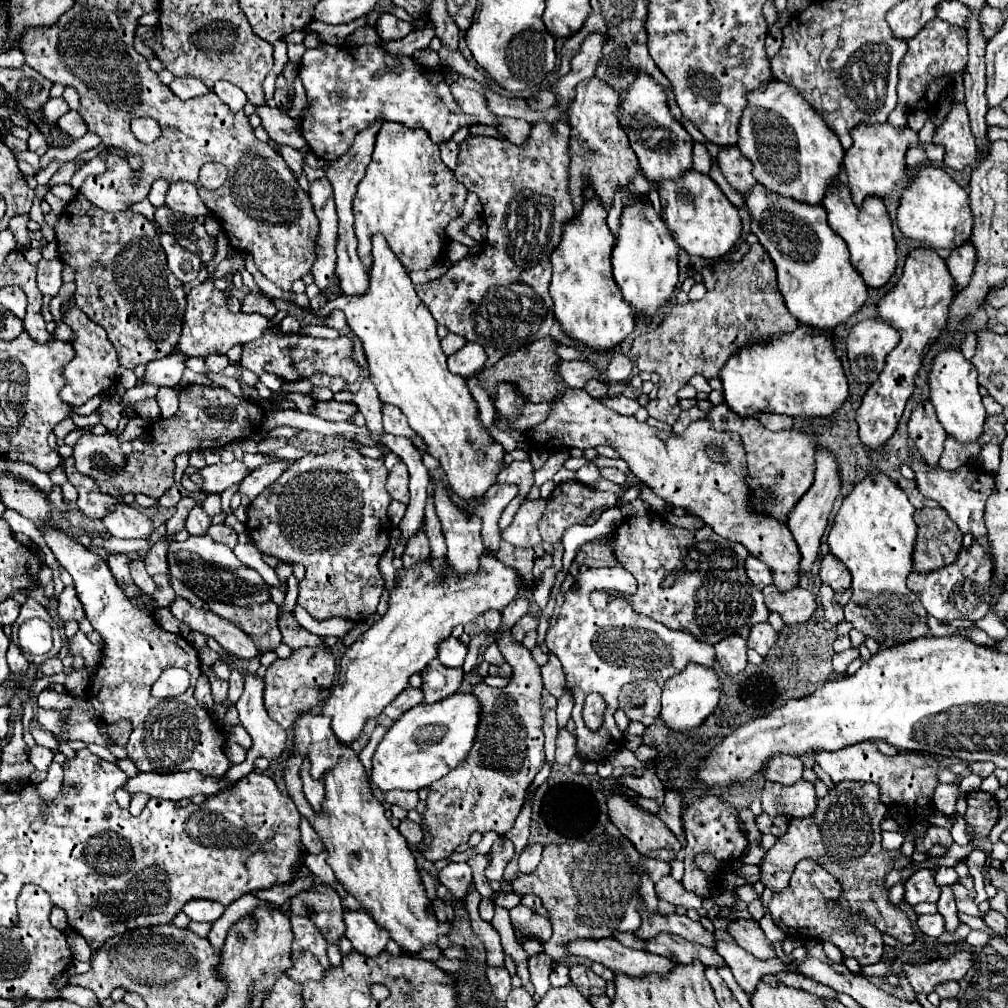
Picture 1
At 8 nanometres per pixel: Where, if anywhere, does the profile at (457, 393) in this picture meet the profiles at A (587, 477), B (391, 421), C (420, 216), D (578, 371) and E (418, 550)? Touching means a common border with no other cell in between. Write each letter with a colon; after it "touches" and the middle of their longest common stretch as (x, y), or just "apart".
A: apart
B: touches (404, 414)
C: touches (389, 247)
D: apart
E: apart

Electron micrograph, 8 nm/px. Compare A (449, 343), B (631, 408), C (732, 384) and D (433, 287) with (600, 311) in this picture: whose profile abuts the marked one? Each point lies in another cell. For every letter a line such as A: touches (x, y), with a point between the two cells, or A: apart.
A: apart
B: apart
C: apart
D: touches (552, 269)

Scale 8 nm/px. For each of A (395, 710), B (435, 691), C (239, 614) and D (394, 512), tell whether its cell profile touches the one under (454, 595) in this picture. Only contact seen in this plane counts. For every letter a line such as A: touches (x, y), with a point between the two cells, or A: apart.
A: touches (395, 697)
B: touches (427, 664)
C: apart
D: apart

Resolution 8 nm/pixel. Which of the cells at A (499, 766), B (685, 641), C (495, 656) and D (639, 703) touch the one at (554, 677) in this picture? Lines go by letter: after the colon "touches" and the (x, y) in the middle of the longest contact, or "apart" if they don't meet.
A: touches (542, 678)
B: touches (562, 668)
C: apart
D: apart

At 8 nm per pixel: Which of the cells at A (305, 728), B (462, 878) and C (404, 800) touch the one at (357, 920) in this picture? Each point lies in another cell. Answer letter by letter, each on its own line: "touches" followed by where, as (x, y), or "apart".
A: touches (376, 923)
B: apart
C: apart

